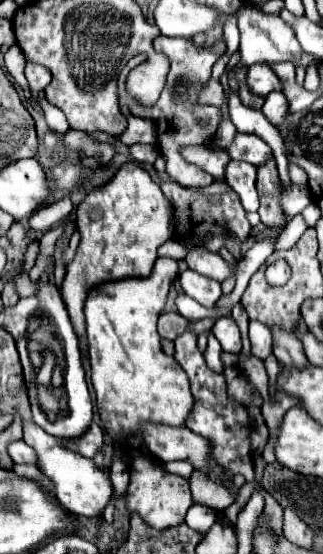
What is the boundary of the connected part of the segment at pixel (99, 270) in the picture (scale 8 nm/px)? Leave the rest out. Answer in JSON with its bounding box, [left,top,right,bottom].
[61,161,173,353]

